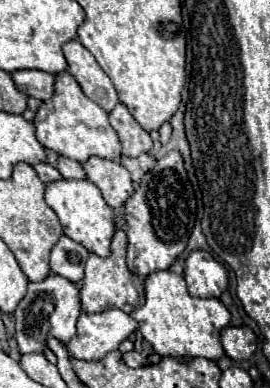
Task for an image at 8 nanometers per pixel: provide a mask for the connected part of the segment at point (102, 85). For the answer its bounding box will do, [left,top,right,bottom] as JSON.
[62,39,118,111]

